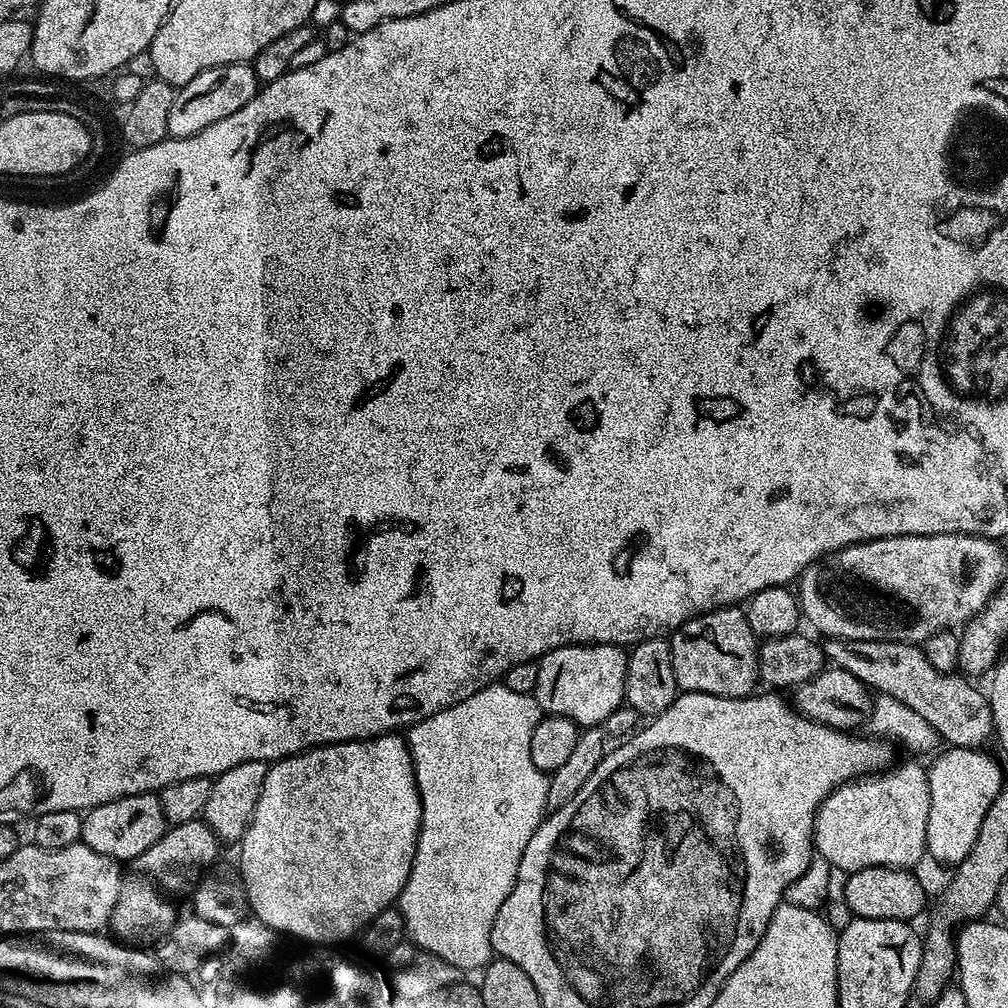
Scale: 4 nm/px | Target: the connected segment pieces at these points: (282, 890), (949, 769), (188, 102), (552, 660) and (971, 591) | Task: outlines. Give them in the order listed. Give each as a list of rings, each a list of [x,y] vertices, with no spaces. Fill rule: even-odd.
[[[385,734],[383,736],[373,736],[370,740],[342,740],[335,744],[322,744],[319,748],[310,748],[307,752],[297,752],[294,756],[288,756],[284,760],[275,761],[269,767],[266,774],[266,782],[262,782],[262,794],[258,798],[258,802],[254,806],[254,814],[252,821],[248,823],[248,829],[244,831],[243,838],[238,842],[240,848],[240,861],[238,867],[240,869],[240,877],[244,879],[246,886],[246,894],[248,895],[248,907],[253,917],[257,916],[259,923],[265,928],[272,928],[275,932],[283,934],[285,937],[293,938],[297,936],[297,941],[307,942],[312,946],[336,946],[339,940],[348,940],[364,931],[366,925],[376,917],[382,914],[382,910],[393,907],[399,901],[402,890],[406,886],[406,882],[410,878],[410,870],[414,866],[414,854],[418,846],[418,834],[420,833],[420,823],[422,822],[422,802],[420,801],[420,791],[416,785],[416,771],[412,765],[412,755],[408,749],[407,739],[400,734]]]
[[[948,746],[935,757],[937,760],[932,765],[927,765],[930,808],[926,852],[940,864],[955,866],[968,857],[978,838],[982,818],[986,818],[986,810],[990,810],[994,798],[998,798],[1001,788],[1005,787],[1006,780],[999,762],[986,753],[978,748]]]
[[[251,63],[223,64],[210,70],[202,70],[186,86],[176,89],[174,106],[170,106],[169,137],[184,140],[188,136],[197,136],[206,126],[219,122],[222,118],[230,118],[234,110],[242,110],[250,98],[258,91],[256,72]]]
[[[568,644],[564,648],[555,648],[540,657],[538,661],[538,686],[535,698],[545,713],[553,716],[570,718],[581,729],[594,728],[603,725],[614,710],[625,703],[626,672],[628,670],[628,652],[615,644]]]
[[[934,534],[933,536],[891,536],[868,540],[865,544],[851,544],[837,552],[831,552],[821,560],[815,560],[798,578],[798,599],[802,616],[821,632],[824,638],[839,638],[842,640],[904,640],[907,644],[920,644],[929,636],[941,630],[956,630],[968,623],[972,617],[986,607],[989,600],[996,595],[998,589],[1005,583],[1004,552],[995,539],[987,536],[967,536],[958,534]]]

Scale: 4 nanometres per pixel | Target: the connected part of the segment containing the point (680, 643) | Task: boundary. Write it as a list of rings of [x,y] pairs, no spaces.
[[[719,608],[688,620],[671,633],[674,678],[681,693],[701,692],[726,698],[753,695],[760,680],[758,638],[750,630],[745,609]]]

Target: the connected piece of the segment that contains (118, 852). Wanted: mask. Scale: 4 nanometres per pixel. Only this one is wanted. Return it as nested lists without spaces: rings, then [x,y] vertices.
[[[151,792],[123,796],[114,802],[99,804],[83,813],[81,841],[90,846],[90,850],[98,850],[98,854],[106,854],[121,862],[136,860],[154,842],[162,839],[170,825],[164,816],[159,795]]]

